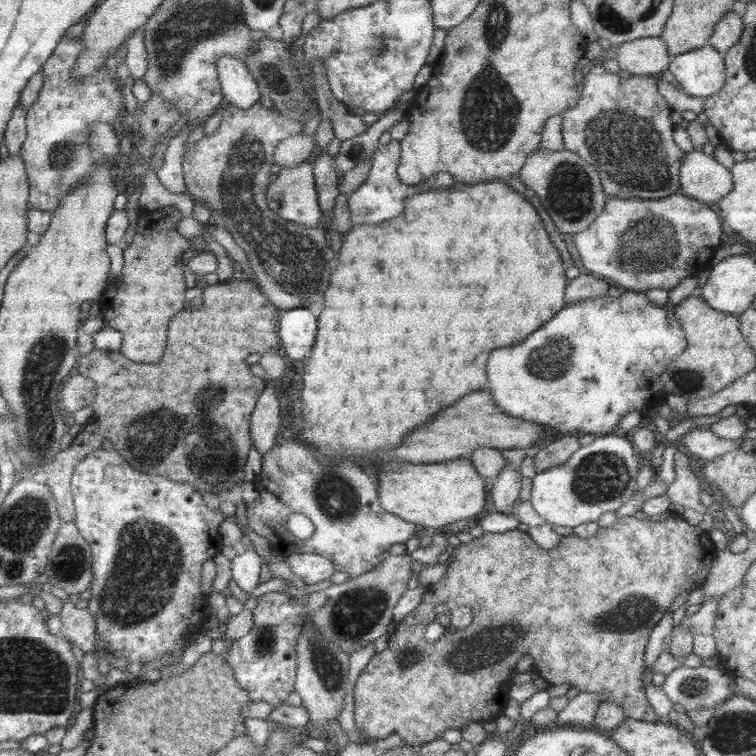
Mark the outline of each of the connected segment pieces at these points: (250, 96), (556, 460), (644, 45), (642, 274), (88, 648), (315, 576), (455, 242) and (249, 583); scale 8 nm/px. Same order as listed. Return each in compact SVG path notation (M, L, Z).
M226 54L217 60L216 70L225 104L248 110L260 102L261 93L258 91L258 84L242 59L232 58Z
M565 434L553 443L544 442L533 457L534 470L540 473L564 464L579 448L580 440L571 434Z
M658 36L637 38L617 45L616 60L612 60L610 65L632 75L660 77L668 69L670 61L666 44Z
M683 192L674 193L656 200L622 200L622 198L610 198L606 200L606 205L604 205L604 210L600 212L600 216L584 228L583 232L578 232L574 236L574 244L580 252L580 258L582 258L582 264L584 268L588 270L592 276L596 276L602 280L609 283L618 284L622 288L626 288L626 291L636 291L642 292L652 290L652 288L664 288L664 290L673 289L683 278L687 276L696 275L699 269L702 267L701 260L705 255L713 254L718 250L718 246L721 246L726 237L724 233L724 225L722 220L718 217L718 214L714 212L706 203L696 200L690 196L686 196Z
M75 599L62 601L62 612L59 614L63 627L58 636L66 638L71 646L83 653L94 653L95 619L87 610L76 608Z
M304 552L287 554L291 574L306 585L328 581L334 574L334 564L328 556Z
M494 179L484 183L465 184L464 188L432 189L430 191L414 193L404 197L404 209L400 215L384 221L384 224L352 225L349 232L343 235L342 247L338 254L336 270L330 278L330 286L324 294L324 310L317 316L317 332L312 352L307 358L308 363L298 364L296 370L303 379L304 388L300 394L303 404L304 420L308 426L302 427L298 432L299 440L308 443L320 456L326 454L328 458L336 458L340 448L348 448L352 456L366 456L370 452L388 450L402 443L406 432L414 426L426 422L432 414L446 408L448 404L460 399L466 393L480 391L484 386L484 368L486 356L492 348L510 346L522 342L530 332L540 328L554 316L558 310L566 306L566 282L564 282L564 268L562 260L552 246L548 232L532 204L514 191L504 181Z
M246 548L242 554L232 558L230 564L230 574L232 580L236 582L238 588L245 593L255 589L260 583L258 582L261 573L261 564L263 561L256 549Z

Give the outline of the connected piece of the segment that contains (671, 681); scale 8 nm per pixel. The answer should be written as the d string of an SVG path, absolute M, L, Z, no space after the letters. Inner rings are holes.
M681 665L666 675L660 687L673 704L680 704L687 714L700 708L718 707L733 696L729 679L723 666Z

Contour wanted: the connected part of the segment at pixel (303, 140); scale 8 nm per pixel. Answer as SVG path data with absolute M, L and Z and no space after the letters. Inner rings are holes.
M296 134L285 140L278 142L274 147L273 158L274 163L280 168L293 168L302 162L306 162L316 153L315 134Z

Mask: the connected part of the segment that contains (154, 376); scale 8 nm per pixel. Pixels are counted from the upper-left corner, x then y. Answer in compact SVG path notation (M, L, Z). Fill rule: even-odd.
M232 278L227 281L219 280L216 284L208 284L203 288L202 297L202 308L192 310L190 306L186 304L183 310L178 312L178 314L170 320L167 332L167 345L164 349L163 357L160 359L158 364L132 362L132 360L128 360L128 358L122 356L122 353L119 351L104 354L102 350L96 349L86 355L79 356L77 359L75 372L92 379L97 388L96 398L91 404L93 415L83 426L82 432L78 432L78 434L73 437L69 448L65 451L62 450L58 452L58 454L54 455L54 460L43 466L43 470L48 476L46 486L50 488L52 496L56 498L56 504L58 504L58 514L60 514L60 518L62 518L63 522L73 521L74 517L76 517L76 510L71 491L71 478L74 474L75 466L87 454L90 454L91 452L94 452L94 450L102 447L104 438L111 440L113 444L112 448L120 452L122 457L124 457L124 460L126 460L132 468L138 469L138 471L144 473L150 472L152 475L162 475L164 477L168 477L168 479L180 481L180 483L188 483L192 485L194 489L198 489L201 494L211 492L222 497L233 487L242 484L244 481L244 466L247 461L248 452L250 448L254 447L250 434L250 419L252 413L254 412L257 400L266 385L264 380L261 378L260 373L257 370L248 367L246 357L251 354L256 354L256 356L259 357L261 355L265 355L266 352L283 353L282 349L278 347L280 346L280 340L278 339L278 335L276 335L278 320L281 316L280 309L276 308L274 304L272 304L272 301L264 295L263 292L260 292L260 288L258 288L254 280L249 280L247 278L243 280Z

